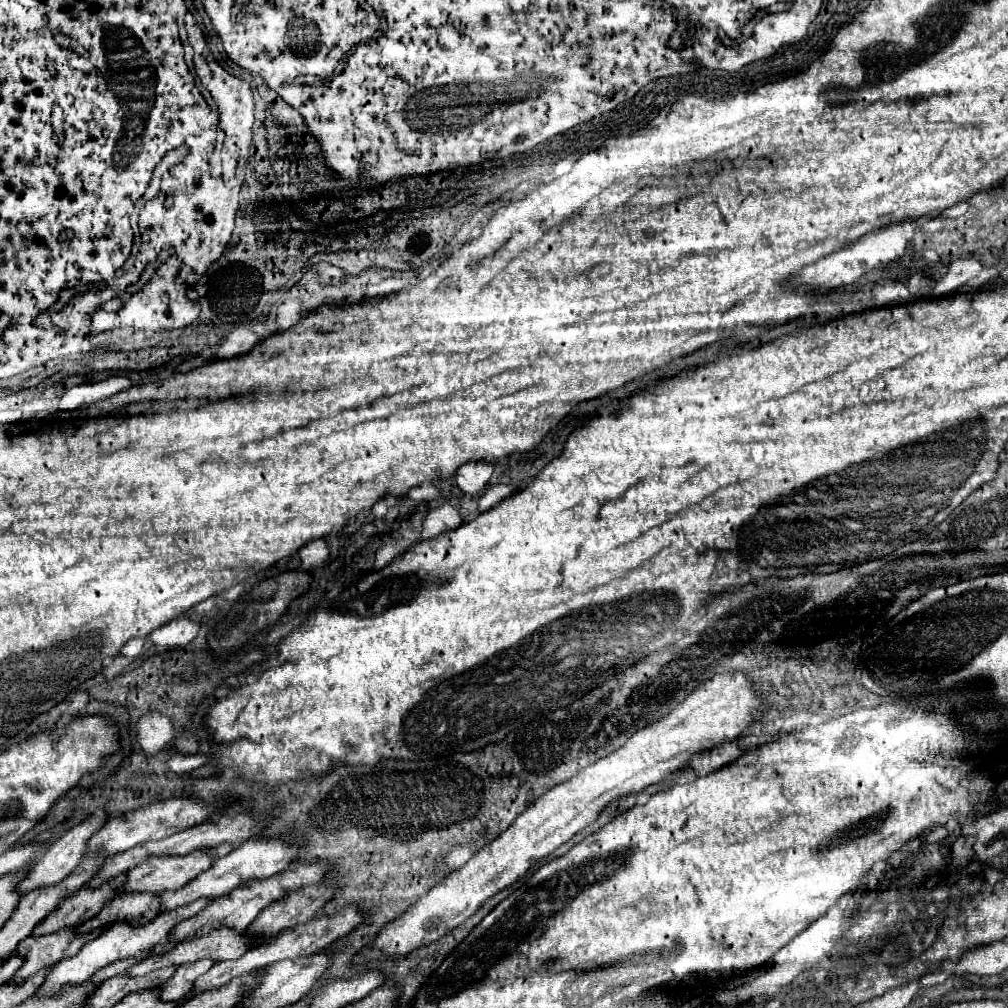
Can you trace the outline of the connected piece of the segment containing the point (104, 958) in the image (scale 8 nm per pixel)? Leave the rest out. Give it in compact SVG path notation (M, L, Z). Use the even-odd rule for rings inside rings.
M201 897L201 901L193 901L193 903L189 903L189 905L181 907L181 909L171 909L169 913L159 913L153 921L149 921L149 925L139 925L139 927L135 927L135 925L125 925L125 921L123 921L123 923L119 921L117 925L111 925L111 927L109 927L105 933L101 933L97 939L85 943L75 957L65 959L65 961L59 961L59 963L47 973L47 979L45 979L45 983L41 985L41 989L39 989L37 993L51 997L51 995L59 993L61 987L65 987L65 985L81 985L81 983L89 981L97 969L101 969L101 967L105 967L105 965L109 965L109 963L113 963L113 961L117 961L117 959L127 959L127 957L137 955L137 953L141 953L141 951L149 951L149 949L153 949L153 947L159 945L159 943L165 943L167 937L169 937L169 933L171 933L171 929L173 929L175 925L179 925L181 921L197 915L205 905L209 905L209 901L205 901L205 899Z

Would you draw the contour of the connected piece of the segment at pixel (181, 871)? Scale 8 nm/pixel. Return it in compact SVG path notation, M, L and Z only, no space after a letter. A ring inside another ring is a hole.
M199 847L187 855L153 855L141 865L129 871L123 893L151 891L163 893L169 889L181 889L193 881L199 873L213 865L207 855L209 847Z

